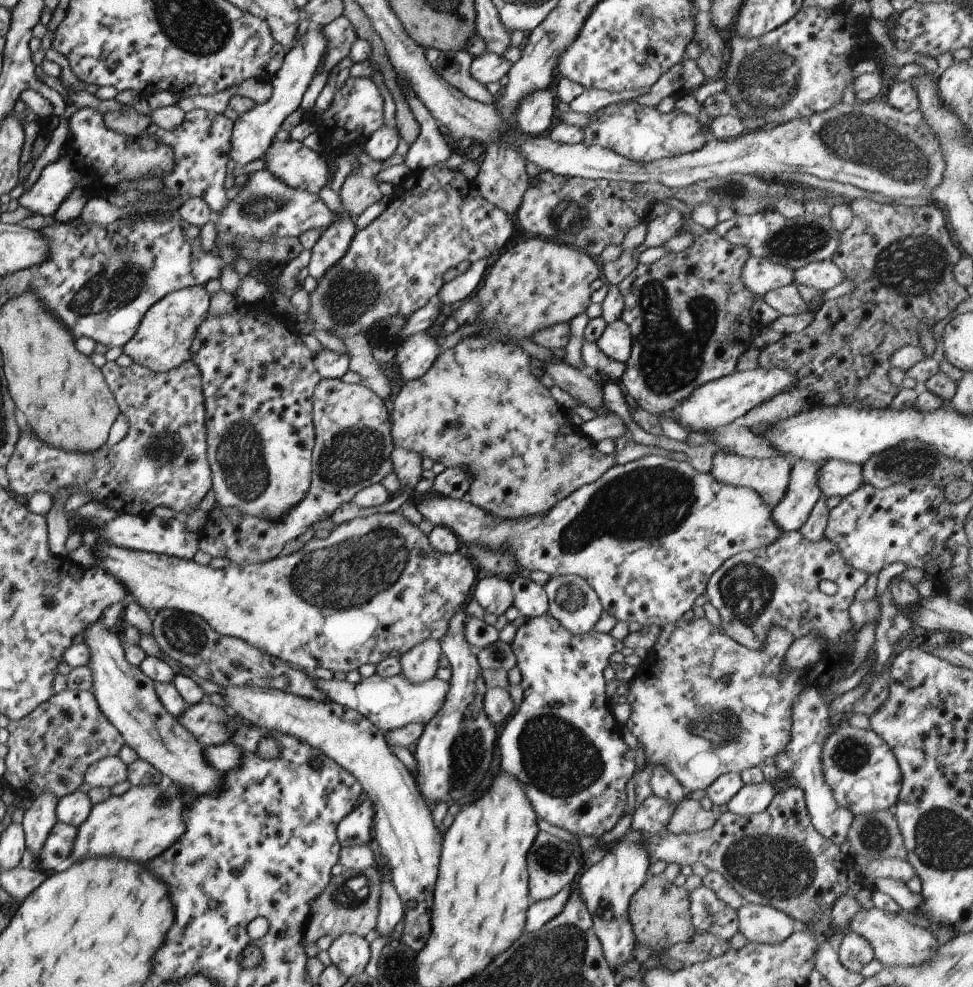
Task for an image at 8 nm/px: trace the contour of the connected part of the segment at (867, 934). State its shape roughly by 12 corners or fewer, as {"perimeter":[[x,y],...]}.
{"perimeter":[[859,909],[848,932],[882,966],[919,966],[937,952],[929,928],[899,914]]}

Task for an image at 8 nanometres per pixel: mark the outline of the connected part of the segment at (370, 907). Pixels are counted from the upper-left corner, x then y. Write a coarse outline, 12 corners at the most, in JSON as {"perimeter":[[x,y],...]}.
{"perimeter":[[343,869],[311,904],[303,944],[368,938],[381,872]]}

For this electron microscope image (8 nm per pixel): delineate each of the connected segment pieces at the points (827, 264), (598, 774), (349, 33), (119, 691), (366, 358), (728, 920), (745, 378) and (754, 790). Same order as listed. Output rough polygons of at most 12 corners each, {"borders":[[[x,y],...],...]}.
{"borders":[[[830,258],[793,271],[793,282],[821,292],[843,281]],[[548,613],[510,642],[522,700],[503,772],[537,818],[599,838],[634,752],[609,709],[609,633]],[[345,15],[322,26],[329,73],[349,54],[356,34]],[[99,622],[79,638],[91,690],[125,745],[165,781],[215,792],[203,747]],[[365,335],[342,340],[349,356],[348,370],[361,385],[387,400],[387,377],[371,357]],[[700,885],[689,891],[696,930],[729,940],[737,911]],[[757,367],[711,380],[671,408],[688,433],[735,422],[797,378]],[[768,781],[745,784],[726,807],[737,816],[763,812],[776,790]]]}

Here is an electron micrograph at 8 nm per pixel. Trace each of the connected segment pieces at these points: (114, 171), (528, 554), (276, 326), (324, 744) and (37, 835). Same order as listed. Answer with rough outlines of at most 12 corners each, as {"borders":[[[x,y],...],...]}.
{"borders":[[[68,119],[59,157],[19,207],[52,216],[74,188],[105,197],[121,181],[167,176],[175,154],[145,130]],[[688,461],[613,465],[547,512],[427,498],[520,573],[575,575],[619,622],[679,620],[782,531]],[[270,307],[209,316],[215,505],[279,520],[309,488],[313,353]],[[222,687],[228,712],[350,772],[370,845],[417,953],[442,836],[413,776],[359,712],[277,689]],[[52,794],[32,798],[24,811],[24,848],[39,858],[56,821]]]}

